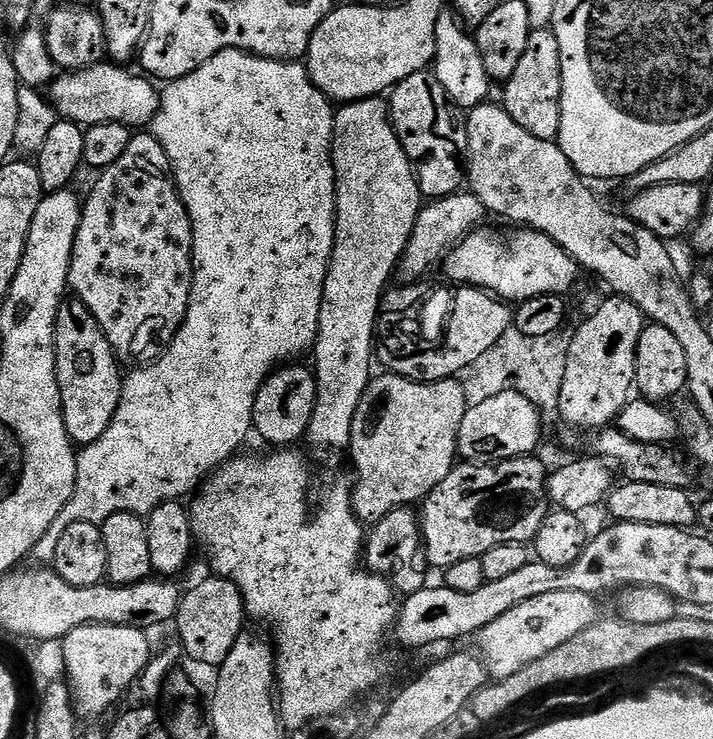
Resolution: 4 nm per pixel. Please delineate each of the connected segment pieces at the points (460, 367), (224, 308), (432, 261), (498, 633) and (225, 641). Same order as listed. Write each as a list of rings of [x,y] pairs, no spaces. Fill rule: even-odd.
[[[457,287],[452,302],[453,310],[448,316],[448,339],[443,349],[416,352],[412,342],[390,341],[384,351],[374,352],[379,367],[381,364],[384,367],[381,369],[387,370],[393,376],[405,376],[423,384],[450,380],[459,377],[460,372],[466,369],[470,362],[477,361],[490,346],[498,342],[508,328],[513,327],[513,309],[483,288]]]
[[[238,48],[222,50],[214,54],[210,62],[202,62],[198,70],[163,85],[158,114],[152,119],[150,132],[162,146],[162,150],[166,150],[166,158],[170,158],[172,175],[176,178],[176,189],[180,191],[180,197],[192,223],[192,289],[186,318],[178,334],[174,334],[174,338],[168,343],[168,349],[157,360],[137,367],[129,371],[132,372],[129,376],[127,373],[123,377],[124,385],[118,410],[110,426],[106,426],[106,434],[102,434],[98,442],[85,444],[79,449],[76,458],[74,494],[70,502],[62,506],[62,514],[54,518],[50,530],[46,530],[42,538],[38,538],[38,542],[31,550],[31,555],[37,556],[40,559],[37,561],[41,565],[51,565],[54,550],[58,550],[58,541],[62,539],[62,533],[70,526],[74,526],[74,522],[102,525],[106,522],[106,518],[110,518],[110,514],[123,512],[147,517],[149,512],[153,512],[166,502],[183,501],[188,491],[191,493],[221,464],[227,464],[233,459],[239,453],[236,451],[243,446],[244,439],[248,435],[250,437],[253,435],[254,398],[264,385],[266,377],[271,376],[277,366],[291,361],[288,360],[291,356],[296,356],[307,348],[309,351],[315,345],[318,334],[318,314],[322,310],[322,294],[326,286],[326,274],[336,237],[336,171],[332,165],[335,117],[333,101],[324,96],[322,90],[313,86],[308,69],[303,63],[291,60],[267,60],[261,56],[253,56],[250,52],[242,52]]]
[[[461,190],[454,196],[441,196],[425,203],[414,222],[410,242],[404,251],[404,257],[398,265],[398,276],[404,282],[420,282],[432,267],[439,265],[444,257],[465,240],[471,232],[485,223],[486,213],[482,202],[471,191]]]
[[[562,590],[562,594],[542,594],[542,598],[530,598],[530,602],[514,606],[514,610],[502,614],[502,618],[494,618],[494,622],[478,634],[478,652],[488,668],[489,677],[493,681],[510,678],[510,674],[518,674],[522,666],[530,666],[530,662],[538,662],[538,658],[550,654],[550,650],[558,650],[562,642],[570,642],[574,634],[582,634],[582,630],[598,619],[596,603],[597,597],[585,592]]]
[[[215,574],[209,577],[209,580],[194,585],[189,592],[187,589],[181,595],[174,627],[180,635],[185,654],[194,663],[205,664],[209,670],[215,670],[222,662],[226,662],[226,654],[234,650],[234,642],[238,642],[241,632],[245,631],[246,613],[244,599],[234,582]]]

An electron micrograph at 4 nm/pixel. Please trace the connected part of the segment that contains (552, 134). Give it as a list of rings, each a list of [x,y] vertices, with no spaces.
[[[533,28],[526,42],[526,51],[518,61],[514,74],[503,85],[502,106],[522,126],[530,130],[534,138],[556,140],[562,126],[562,54],[558,50],[558,38],[551,28]]]

